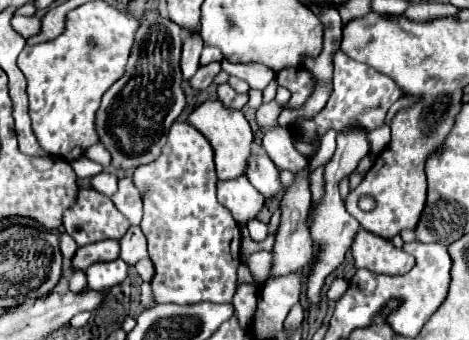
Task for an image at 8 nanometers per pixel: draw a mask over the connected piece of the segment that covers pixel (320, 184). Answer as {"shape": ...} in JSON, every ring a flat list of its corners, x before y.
{"shape":[[318,168,312,174,310,190,312,190,312,204,318,204,322,200,322,196,324,196,324,168]]}

